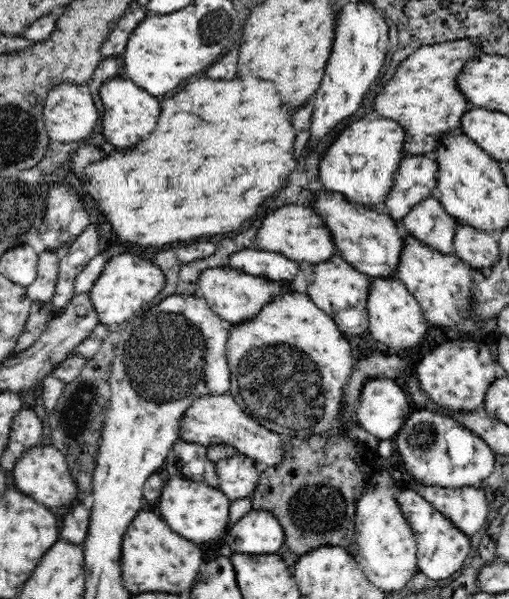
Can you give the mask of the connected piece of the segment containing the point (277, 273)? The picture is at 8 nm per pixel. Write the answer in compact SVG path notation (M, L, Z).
M246 248L234 252L229 259L229 265L266 280L284 280L291 283L300 267L300 262L287 258L281 253Z

